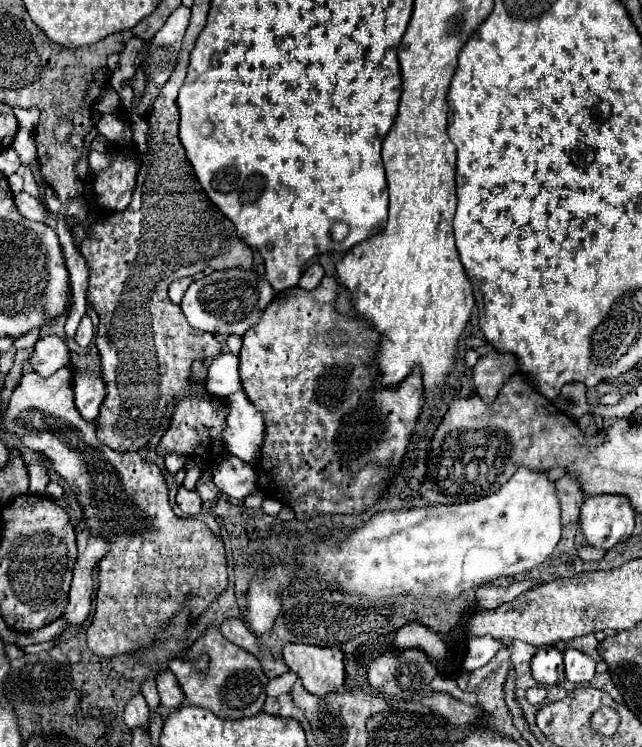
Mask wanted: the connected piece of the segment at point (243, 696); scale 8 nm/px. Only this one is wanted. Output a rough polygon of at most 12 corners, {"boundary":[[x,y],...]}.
{"boundary":[[208,629],[190,657],[206,675],[172,659],[190,705],[220,719],[254,717],[268,677],[244,649]]}

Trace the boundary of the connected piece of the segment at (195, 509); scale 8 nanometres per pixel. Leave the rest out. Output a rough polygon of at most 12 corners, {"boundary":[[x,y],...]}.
{"boundary":[[178,489],[176,503],[184,515],[202,509],[198,493]]}

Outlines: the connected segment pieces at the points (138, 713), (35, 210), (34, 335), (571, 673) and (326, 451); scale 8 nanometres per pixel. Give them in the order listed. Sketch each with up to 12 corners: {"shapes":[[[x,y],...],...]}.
{"shapes":[[[142,695],[126,705],[130,731],[148,729],[150,713]],[[24,191],[14,195],[22,217],[44,221],[44,205]],[[34,328],[14,341],[17,350],[30,349],[40,338]],[[576,649],[564,651],[566,679],[588,683],[596,663]],[[338,283],[280,291],[242,337],[258,489],[296,519],[386,493],[418,369],[374,387]]]}

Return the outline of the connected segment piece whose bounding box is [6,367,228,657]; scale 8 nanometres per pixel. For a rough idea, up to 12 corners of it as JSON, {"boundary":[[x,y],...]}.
{"boundary":[[72,367],[24,373],[6,431],[110,543],[86,643],[150,643],[226,589],[222,537],[140,453],[100,443]]}

